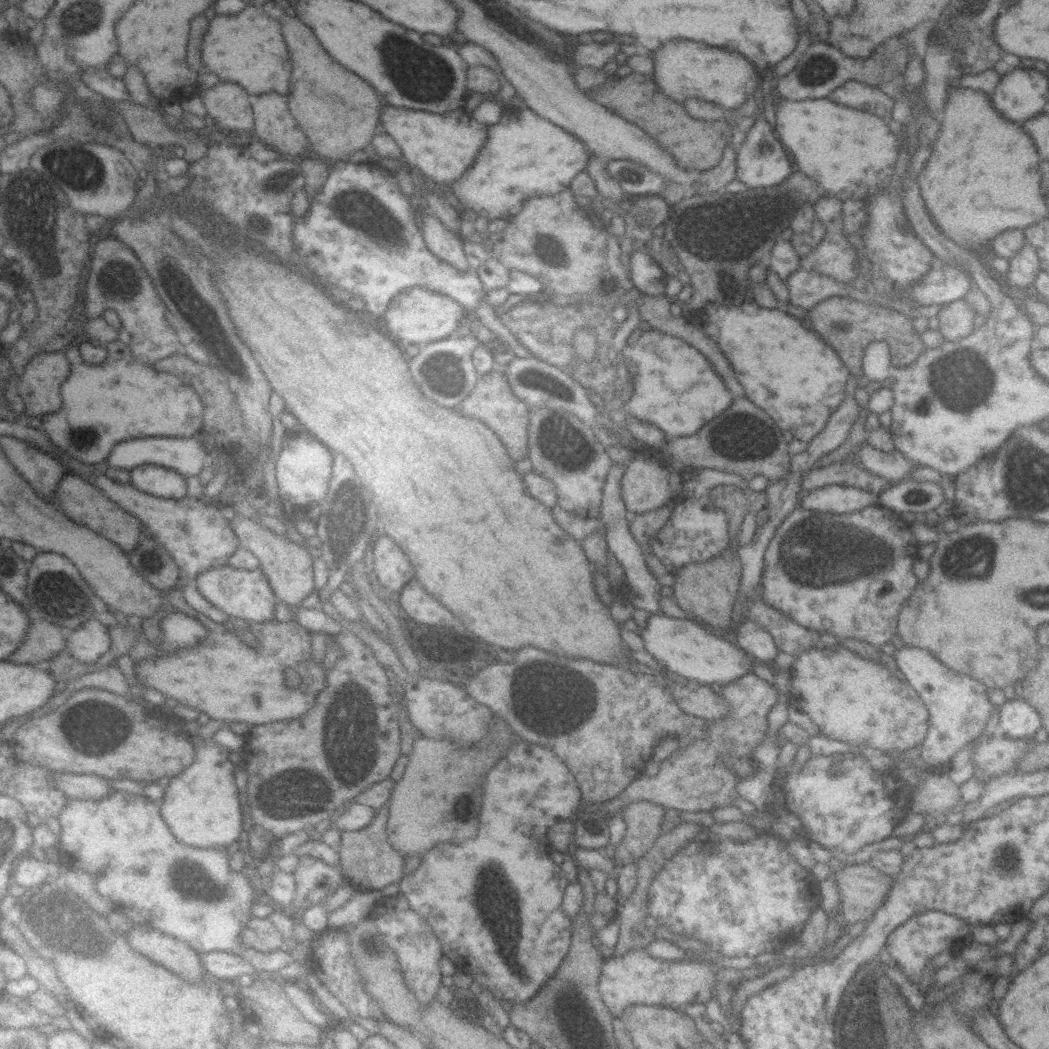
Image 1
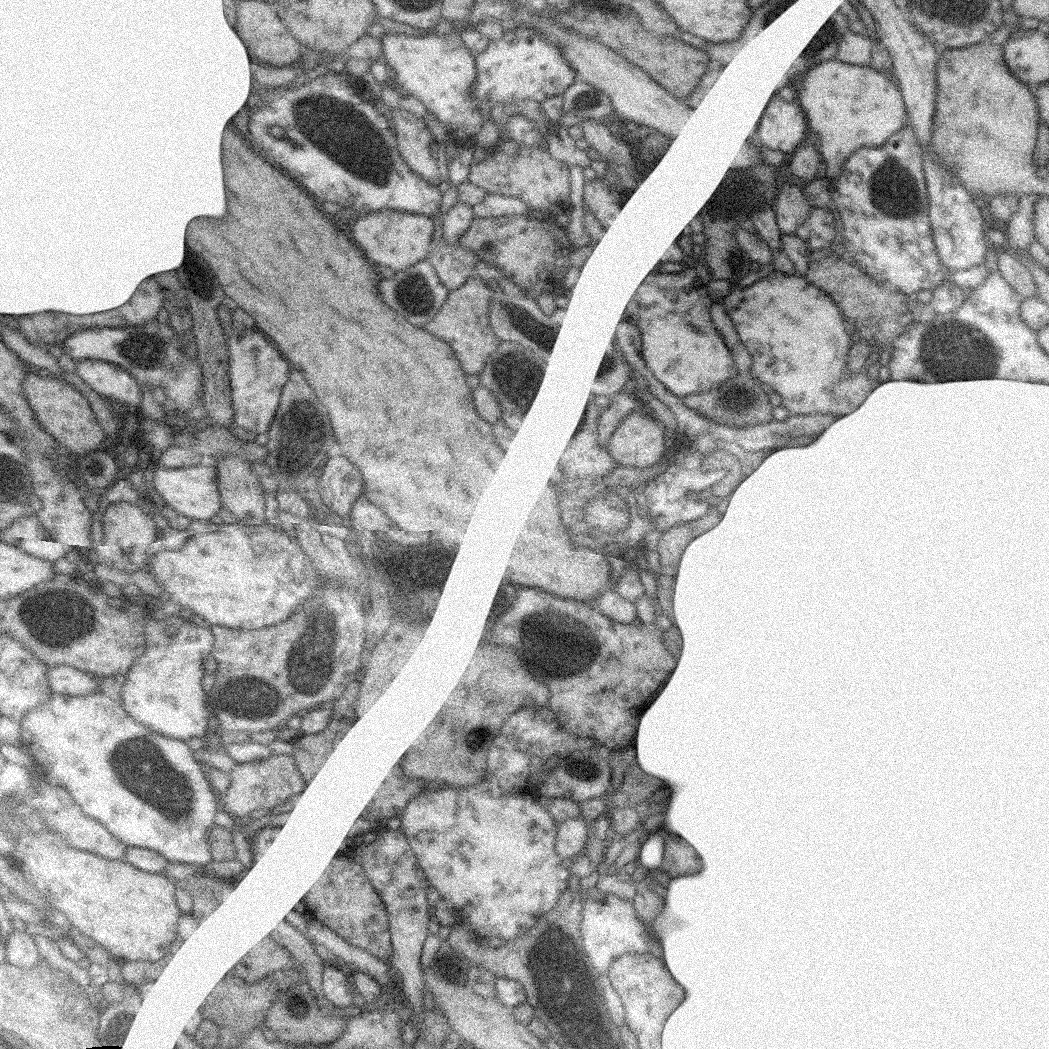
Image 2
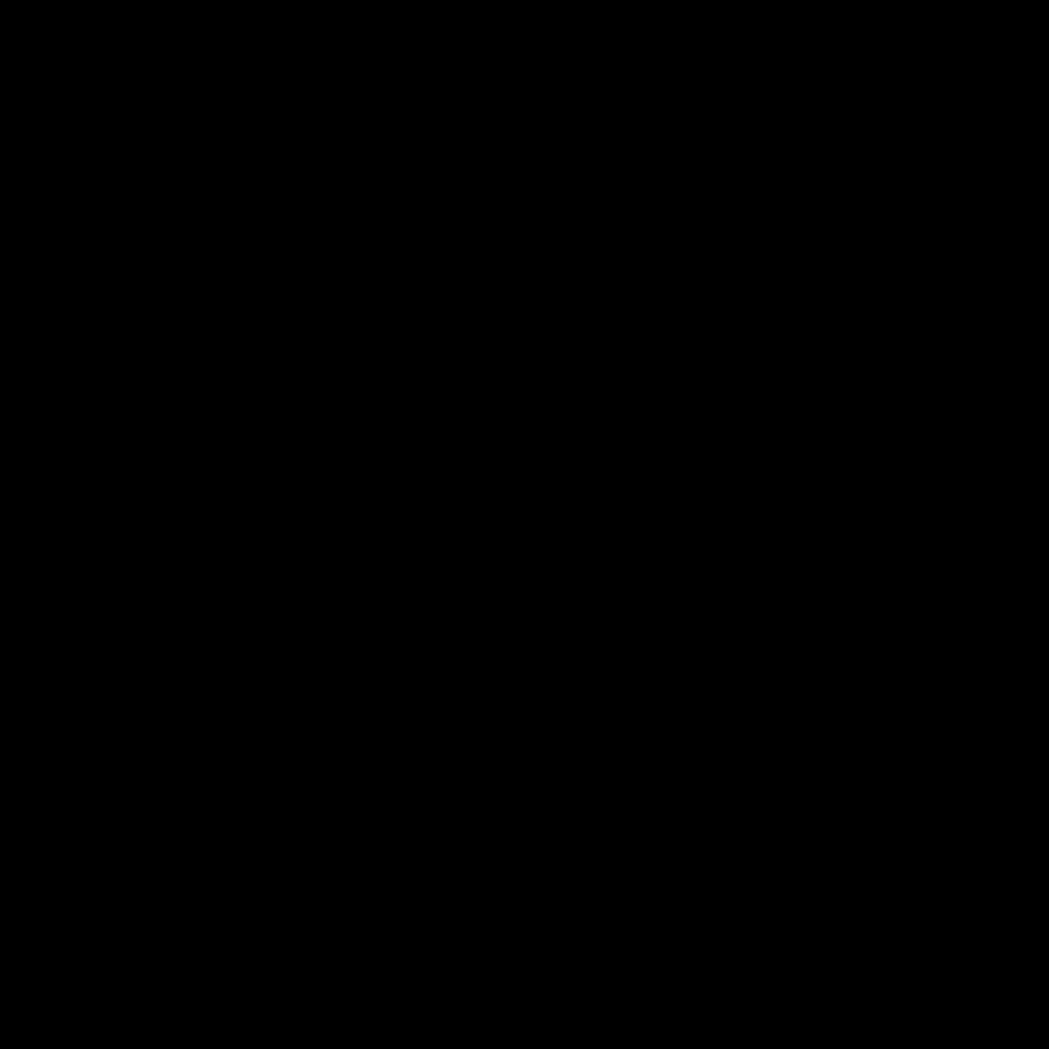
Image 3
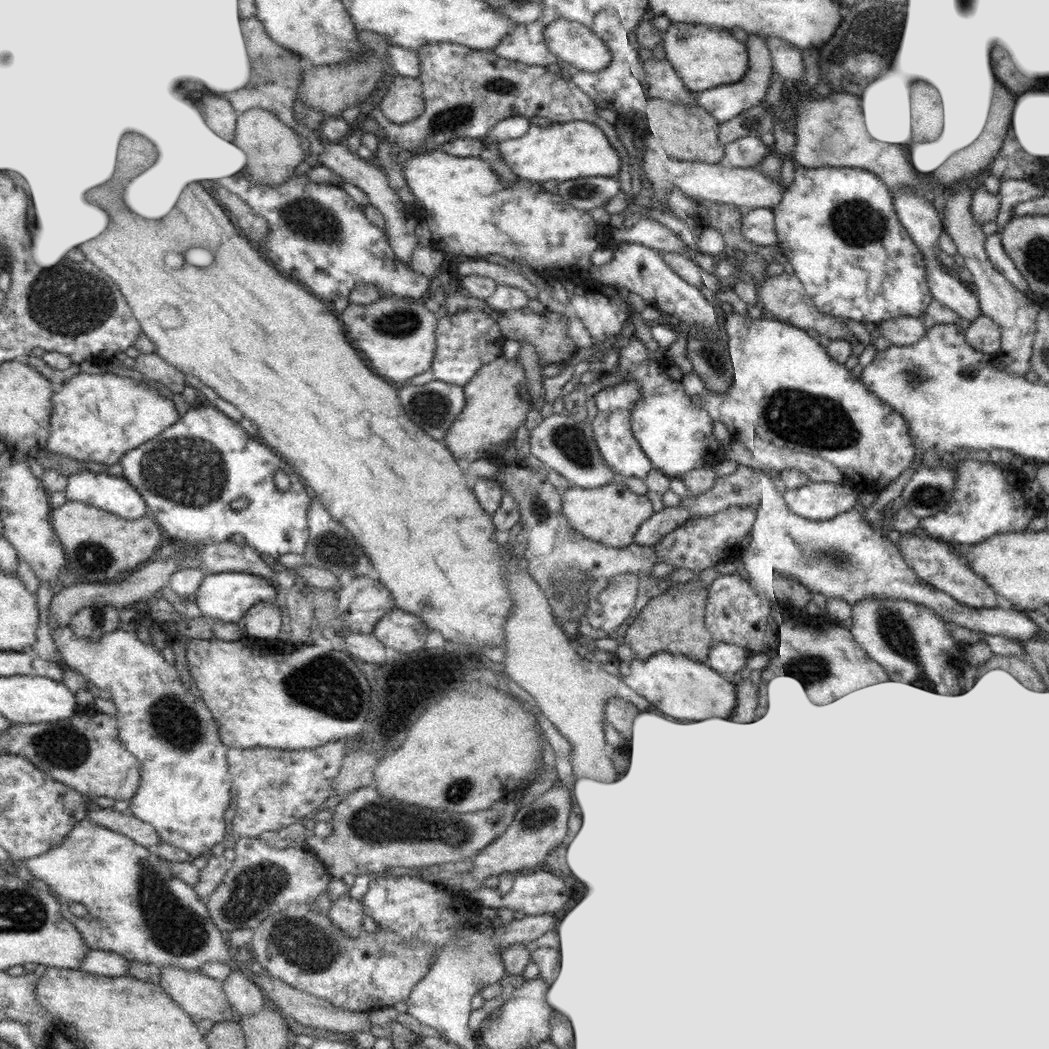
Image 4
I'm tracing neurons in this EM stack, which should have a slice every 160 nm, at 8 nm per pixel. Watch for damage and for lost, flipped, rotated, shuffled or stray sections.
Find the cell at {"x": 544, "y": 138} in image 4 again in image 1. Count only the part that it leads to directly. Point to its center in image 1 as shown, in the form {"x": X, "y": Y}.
{"x": 525, "y": 156}

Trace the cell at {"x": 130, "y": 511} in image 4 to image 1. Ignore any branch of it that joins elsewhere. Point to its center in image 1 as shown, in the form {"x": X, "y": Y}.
{"x": 152, "y": 480}

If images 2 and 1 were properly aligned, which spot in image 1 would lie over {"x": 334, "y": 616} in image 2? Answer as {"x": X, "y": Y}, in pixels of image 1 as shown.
{"x": 370, "y": 707}

